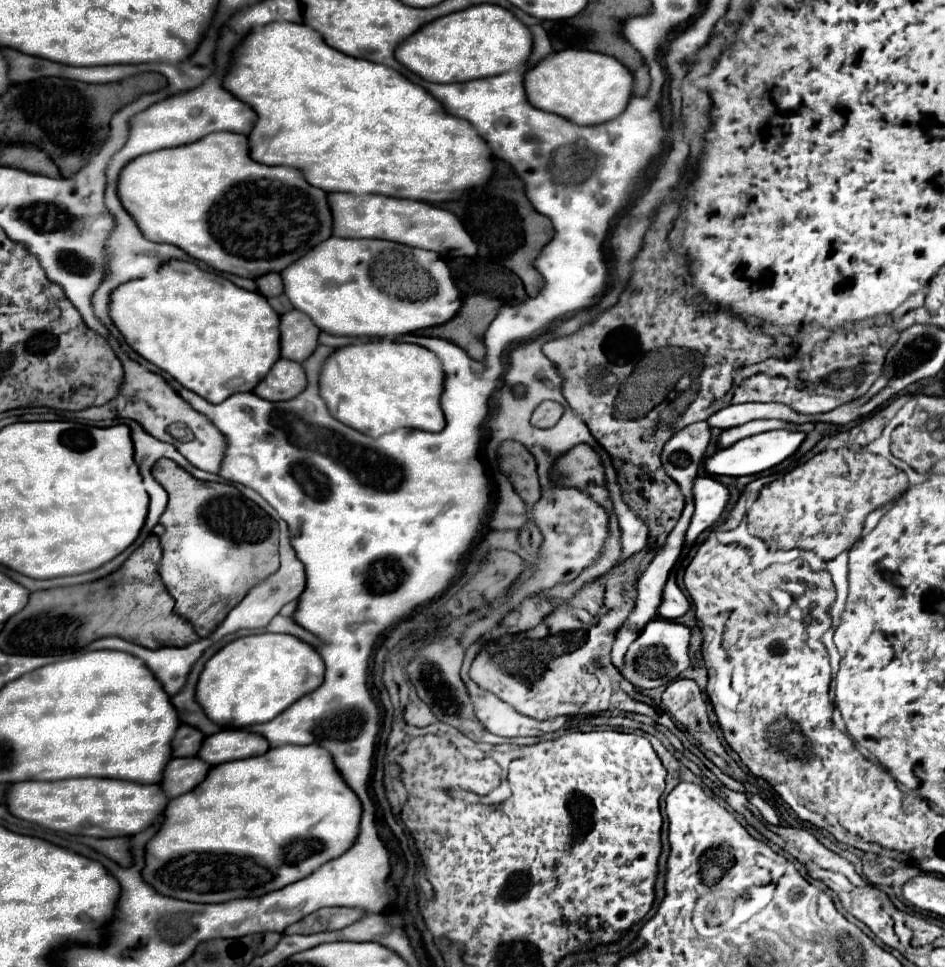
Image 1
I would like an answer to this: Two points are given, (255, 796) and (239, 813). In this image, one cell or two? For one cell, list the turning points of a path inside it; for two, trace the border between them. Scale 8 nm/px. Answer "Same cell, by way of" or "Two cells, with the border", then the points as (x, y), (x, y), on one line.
Same cell, by way of (247, 806)

